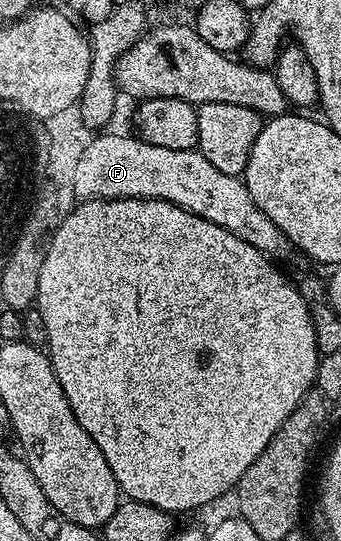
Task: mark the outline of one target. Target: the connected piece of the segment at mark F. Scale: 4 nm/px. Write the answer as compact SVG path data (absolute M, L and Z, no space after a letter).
M110 132L99 133L102 134L99 138L98 135L91 137L90 143L80 156L80 162L76 167L75 199L155 198L164 200L200 216L204 220L212 220L212 224L220 224L220 228L240 236L240 240L252 244L252 248L256 248L271 260L286 258L289 254L295 253L295 248L288 240L288 236L284 236L284 232L280 232L280 228L276 228L276 224L272 224L272 220L268 220L268 216L264 216L264 212L260 212L256 200L252 200L245 181L239 175L220 172L220 168L208 164L208 160L197 149L156 148L129 133L127 133L128 135L106 133Z

